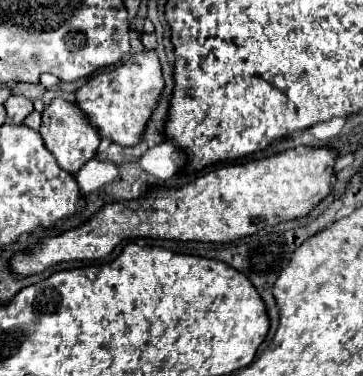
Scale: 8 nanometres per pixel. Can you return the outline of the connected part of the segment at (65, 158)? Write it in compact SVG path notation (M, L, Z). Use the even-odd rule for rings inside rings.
M61 97L53 99L53 103L45 107L45 111L43 111L43 123L41 123L39 133L43 137L45 147L57 159L59 167L63 171L71 173L71 175L75 175L95 155L95 149L97 149L97 145L101 141L99 135L97 135L97 131L91 125L87 125L87 119L77 109L77 105L65 101Z

